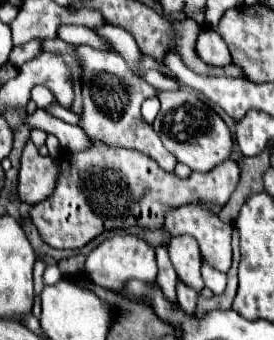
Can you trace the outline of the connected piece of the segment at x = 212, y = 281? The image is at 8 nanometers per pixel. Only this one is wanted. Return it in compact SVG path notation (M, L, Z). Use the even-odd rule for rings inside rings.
M202 264L202 278L204 278L204 286L210 288L214 292L214 296L220 296L226 288L226 274L220 274L218 270L214 270L208 264Z

